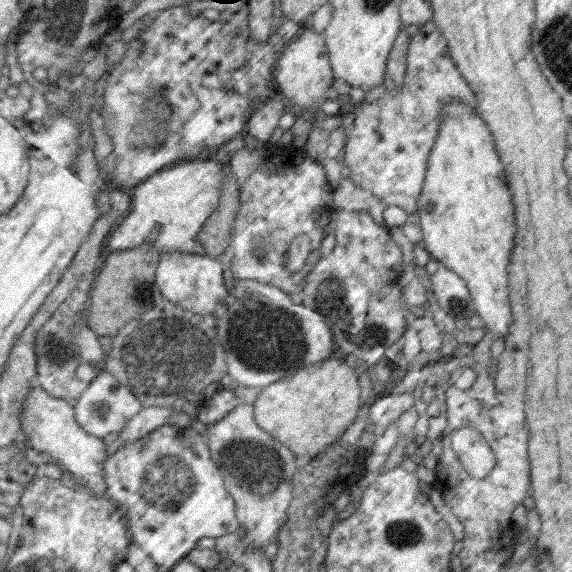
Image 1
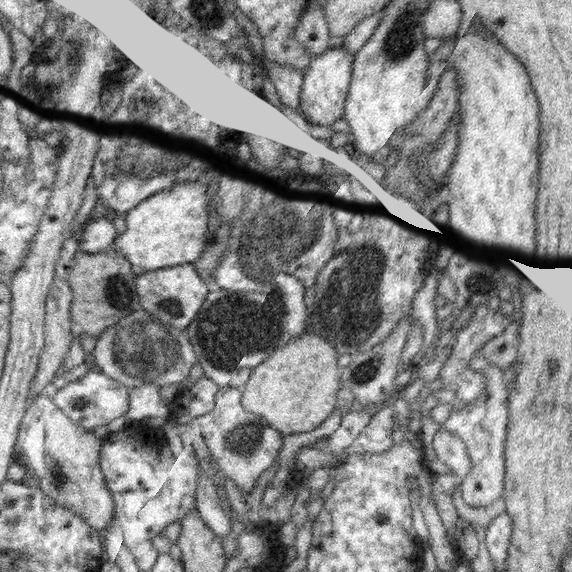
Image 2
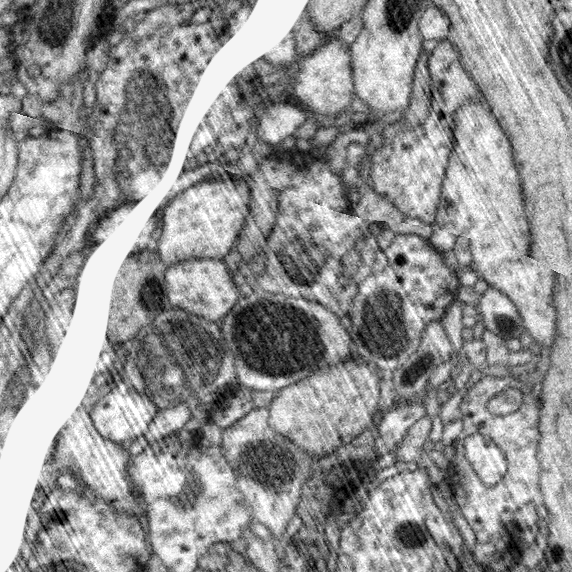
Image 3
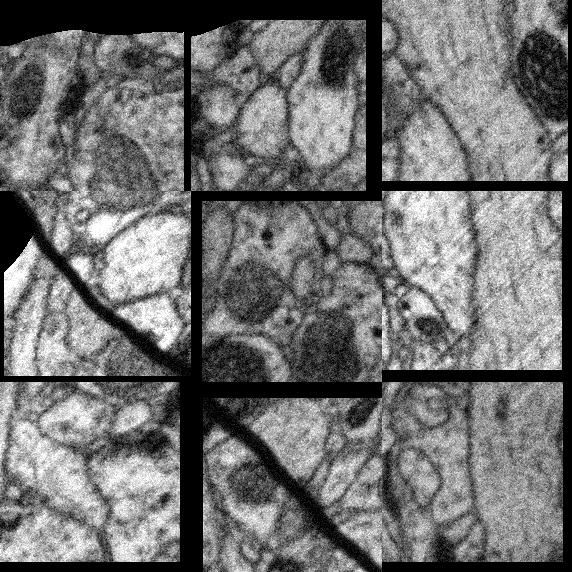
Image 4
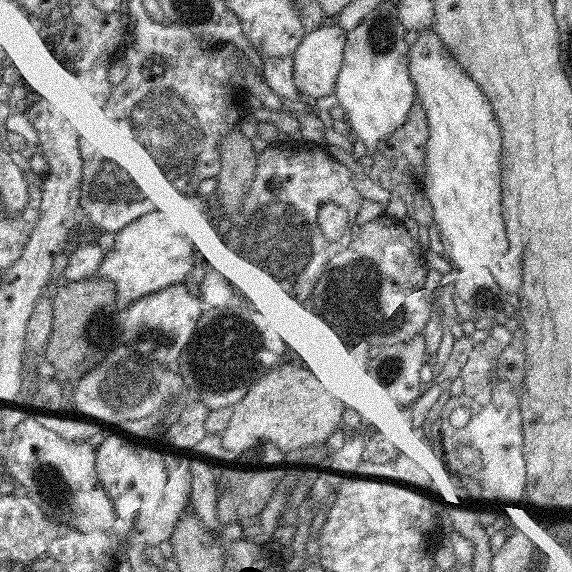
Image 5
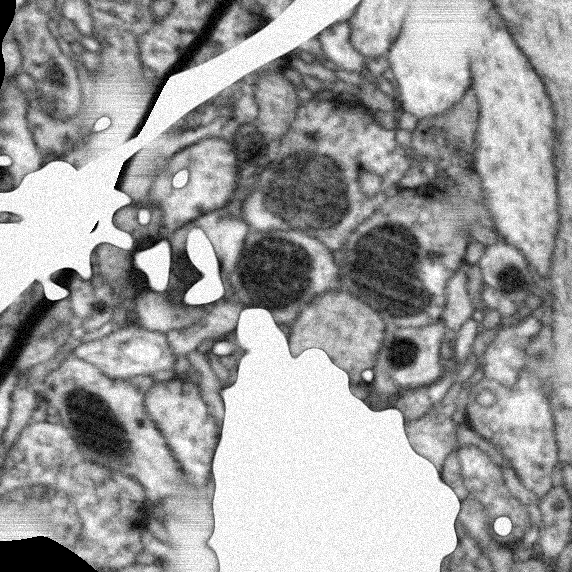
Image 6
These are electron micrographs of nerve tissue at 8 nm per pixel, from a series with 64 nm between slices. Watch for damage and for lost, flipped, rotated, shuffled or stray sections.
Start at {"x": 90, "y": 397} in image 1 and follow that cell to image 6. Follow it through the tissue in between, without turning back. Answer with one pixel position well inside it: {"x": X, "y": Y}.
{"x": 133, "y": 351}

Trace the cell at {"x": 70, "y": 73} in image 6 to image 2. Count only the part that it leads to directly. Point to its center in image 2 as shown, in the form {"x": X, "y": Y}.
{"x": 2, "y": 105}

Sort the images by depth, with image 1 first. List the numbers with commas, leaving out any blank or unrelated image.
1, 3, 4, 2, 5, 6

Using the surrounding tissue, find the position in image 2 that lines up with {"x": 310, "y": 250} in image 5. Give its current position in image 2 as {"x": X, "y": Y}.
{"x": 320, "y": 229}

